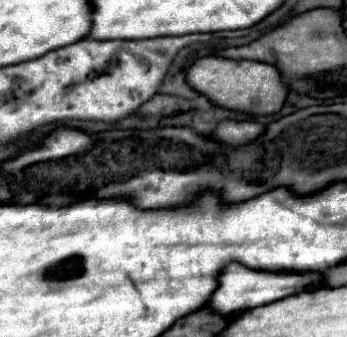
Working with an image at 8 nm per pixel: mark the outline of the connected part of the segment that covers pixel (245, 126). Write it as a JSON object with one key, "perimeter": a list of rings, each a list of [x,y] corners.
{"perimeter":[[[221,121],[213,133],[213,137],[217,137],[219,141],[239,147],[243,143],[247,143],[249,139],[259,137],[259,133],[265,131],[265,125],[255,123],[255,121]]]}

